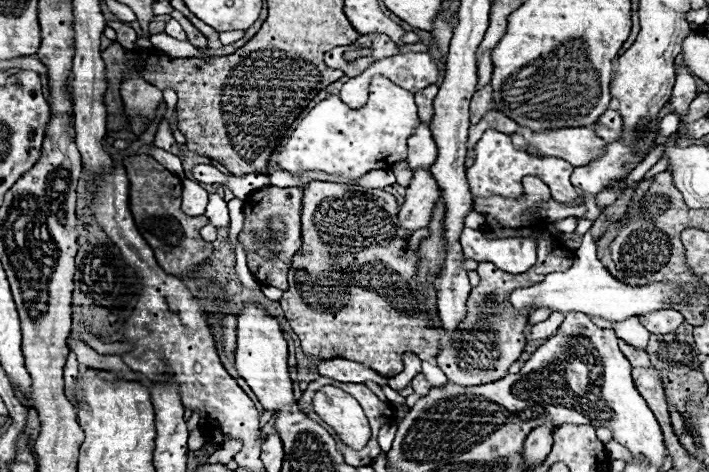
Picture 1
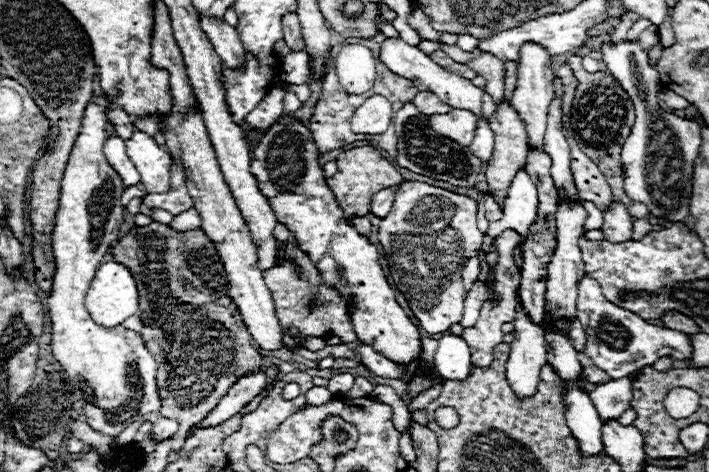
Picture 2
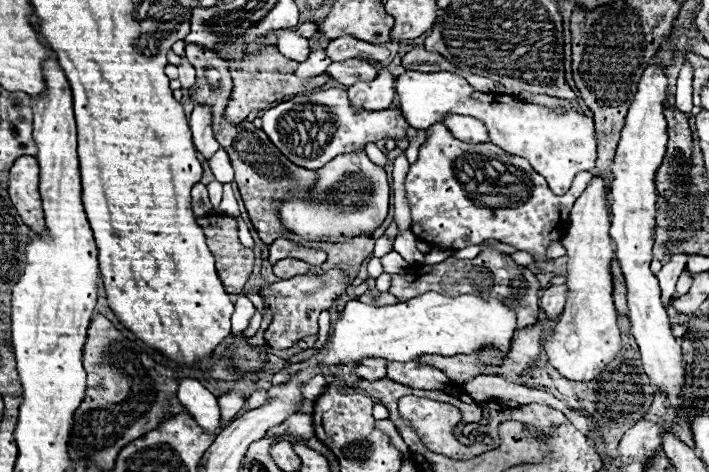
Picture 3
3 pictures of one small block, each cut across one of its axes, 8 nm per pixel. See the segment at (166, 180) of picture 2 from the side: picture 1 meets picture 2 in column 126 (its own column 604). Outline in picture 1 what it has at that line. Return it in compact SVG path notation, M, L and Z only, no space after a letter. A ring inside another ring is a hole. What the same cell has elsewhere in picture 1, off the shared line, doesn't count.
M520 126L512 136L516 148L534 146L544 157L564 158L574 166L584 166L604 154L606 142L592 128L562 128L548 132L532 132Z

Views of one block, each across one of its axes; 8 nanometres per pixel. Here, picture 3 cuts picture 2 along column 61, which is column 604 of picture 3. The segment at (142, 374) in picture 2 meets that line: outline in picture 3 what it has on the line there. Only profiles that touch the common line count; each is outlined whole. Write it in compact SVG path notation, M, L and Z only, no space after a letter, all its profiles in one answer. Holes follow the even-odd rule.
M592 178L588 188L576 200L568 232L562 236L562 246L568 252L568 298L560 322L554 326L552 336L546 340L544 350L550 364L568 380L592 380L620 350L620 332L616 326L616 310L612 302L612 276L610 262L614 248L610 242L610 218L604 180Z

